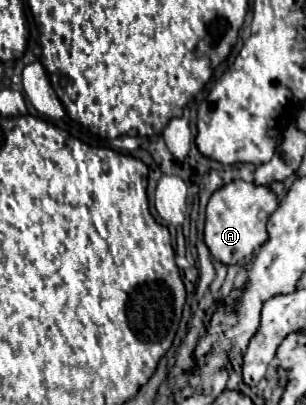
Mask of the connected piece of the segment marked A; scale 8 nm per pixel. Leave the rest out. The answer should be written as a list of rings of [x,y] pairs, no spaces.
[[[240,178],[216,190],[206,208],[206,228],[204,228],[204,242],[210,248],[210,254],[224,266],[250,262],[256,250],[268,240],[266,222],[276,208],[278,200],[270,188],[256,186]]]

